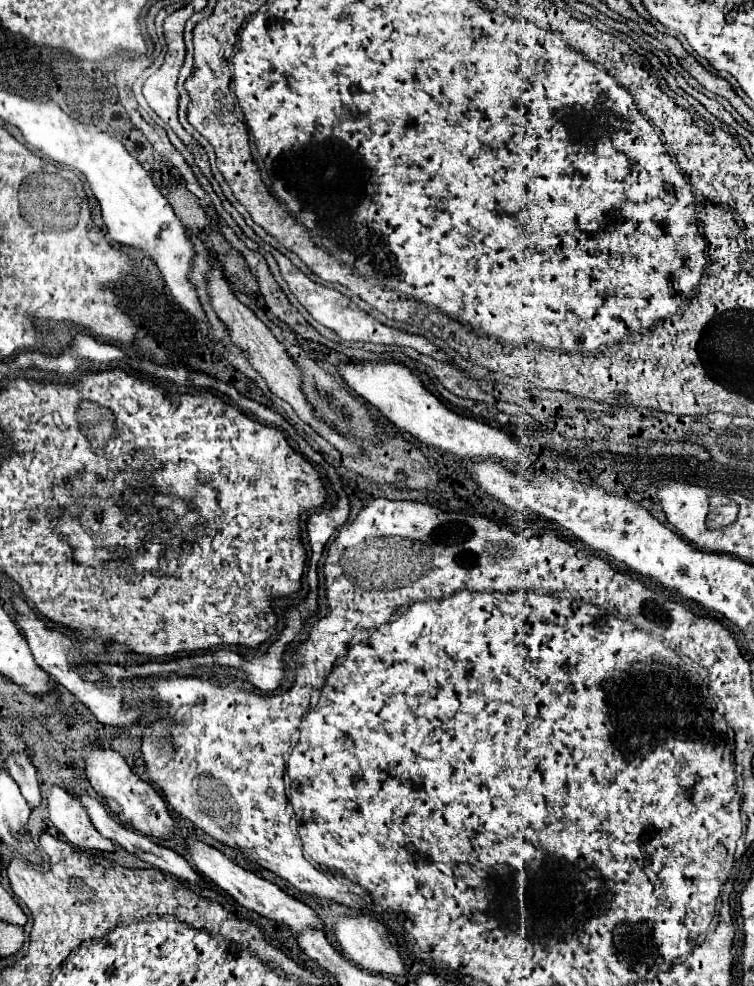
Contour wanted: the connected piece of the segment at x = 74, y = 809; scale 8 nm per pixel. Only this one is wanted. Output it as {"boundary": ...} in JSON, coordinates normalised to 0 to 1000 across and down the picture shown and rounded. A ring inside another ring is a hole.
{"boundary":[[[70,797],[65,801],[62,815],[68,834],[94,856],[113,862],[153,864],[153,856],[126,842],[115,828],[115,822],[110,819],[110,815],[105,815],[105,811],[99,811],[99,807],[89,805],[78,797]]]}

